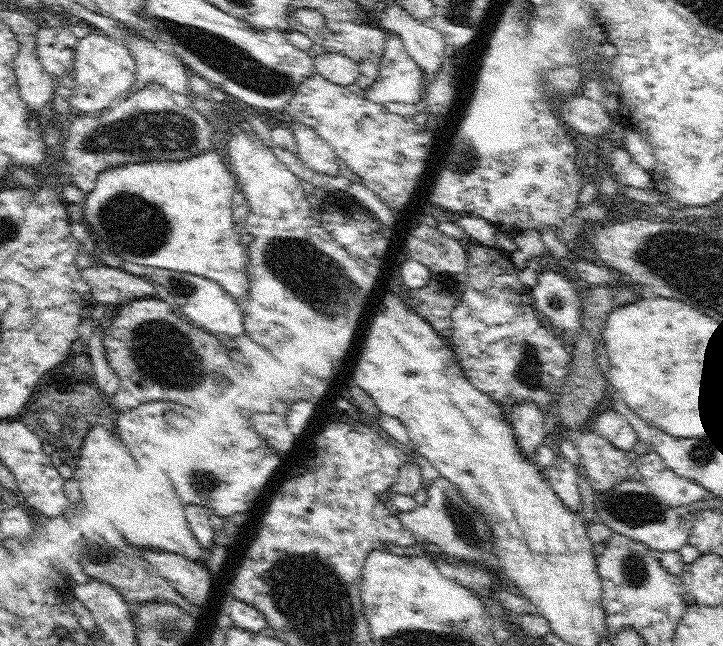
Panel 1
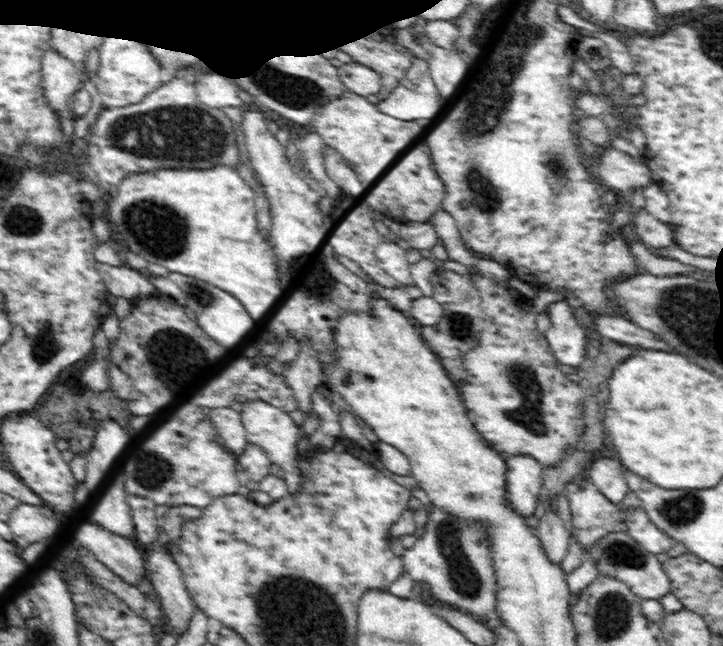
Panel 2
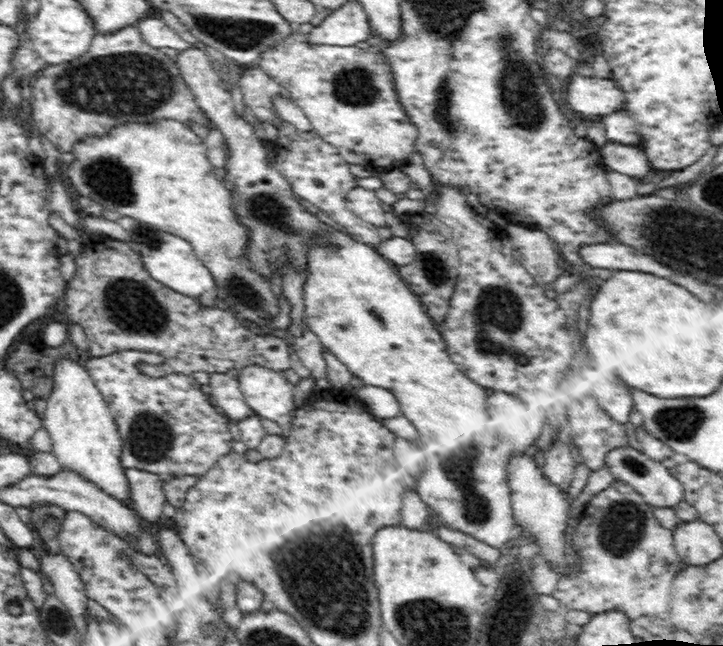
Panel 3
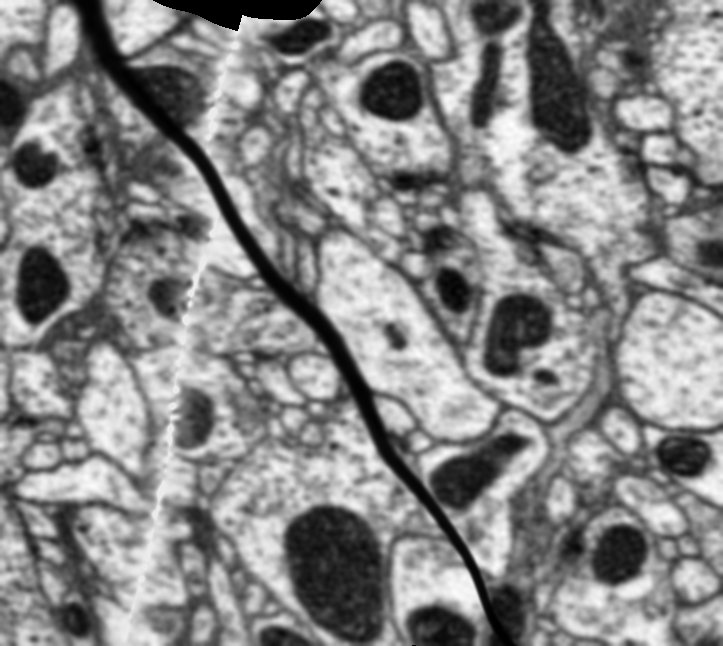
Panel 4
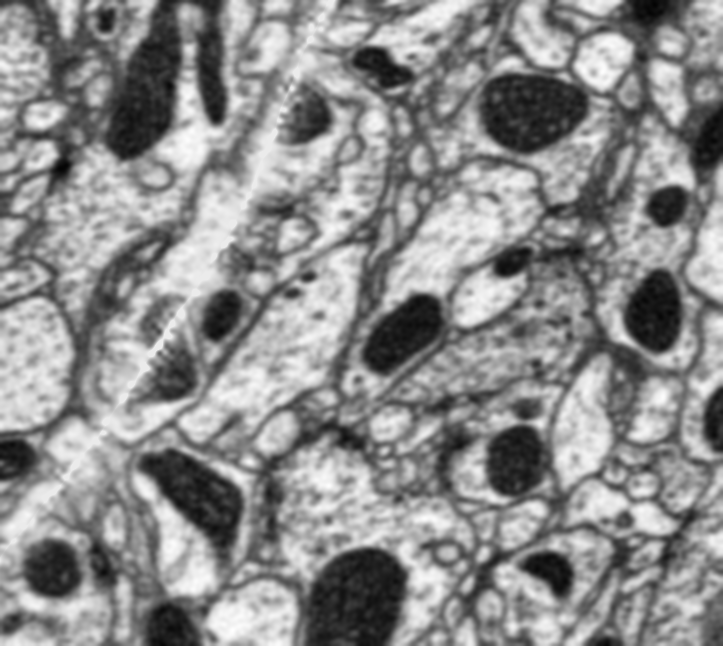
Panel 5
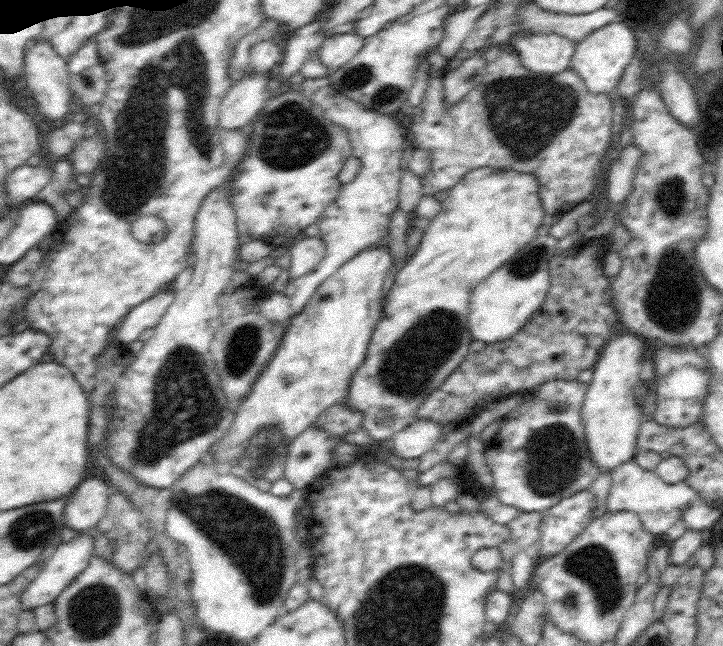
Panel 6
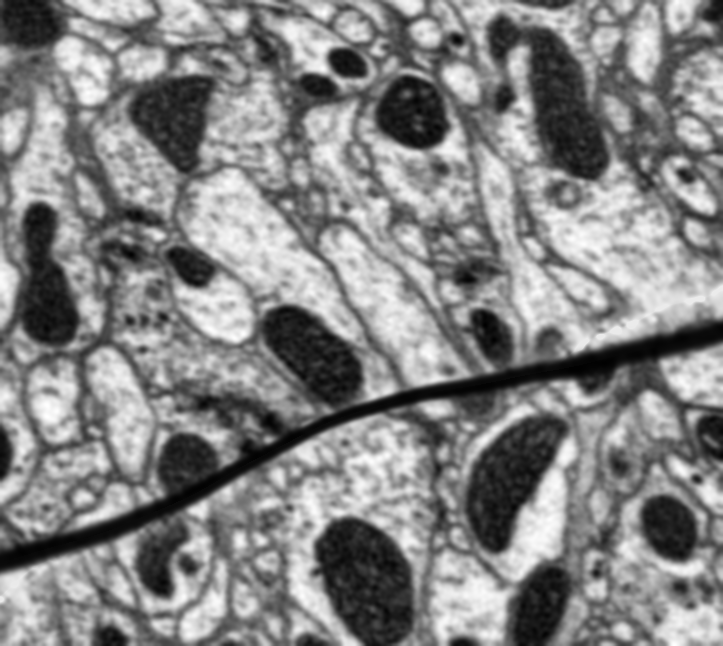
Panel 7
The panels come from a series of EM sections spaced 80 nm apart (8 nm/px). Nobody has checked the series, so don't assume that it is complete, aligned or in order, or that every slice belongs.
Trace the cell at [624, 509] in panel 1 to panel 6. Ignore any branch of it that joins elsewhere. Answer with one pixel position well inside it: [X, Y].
[69, 559]

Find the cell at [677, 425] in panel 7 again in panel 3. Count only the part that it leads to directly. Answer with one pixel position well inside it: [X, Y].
[613, 395]

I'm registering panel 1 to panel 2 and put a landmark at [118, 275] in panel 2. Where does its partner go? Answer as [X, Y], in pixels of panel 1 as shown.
[101, 278]

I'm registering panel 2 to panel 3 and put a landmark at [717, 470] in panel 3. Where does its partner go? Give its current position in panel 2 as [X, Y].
[709, 568]

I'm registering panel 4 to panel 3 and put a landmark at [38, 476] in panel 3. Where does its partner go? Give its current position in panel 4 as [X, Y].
[67, 466]

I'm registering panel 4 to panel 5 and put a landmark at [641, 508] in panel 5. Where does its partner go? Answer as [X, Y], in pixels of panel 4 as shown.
[45, 478]

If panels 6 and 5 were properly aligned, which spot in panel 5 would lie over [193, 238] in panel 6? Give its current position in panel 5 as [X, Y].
[195, 190]

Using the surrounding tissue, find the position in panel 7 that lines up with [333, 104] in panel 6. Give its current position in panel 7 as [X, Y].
[365, 82]

